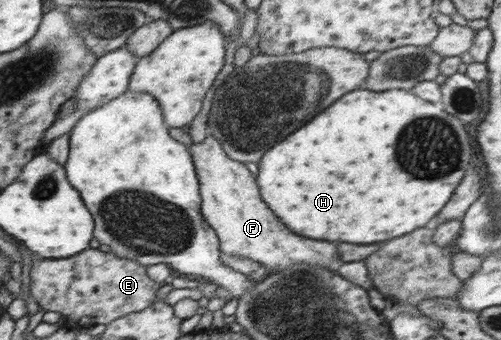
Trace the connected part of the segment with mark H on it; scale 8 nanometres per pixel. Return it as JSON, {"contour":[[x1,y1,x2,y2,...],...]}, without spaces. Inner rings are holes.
{"contour":[[358,90,342,96,338,104,330,104,306,128,294,130,294,136,286,136,286,140,274,144,258,162,256,176,258,188,262,188,262,200,270,204,274,216,290,232,312,240,374,244,408,234,436,216,468,170,468,160,468,136,458,118,446,113,440,102,421,100,410,90]]}

